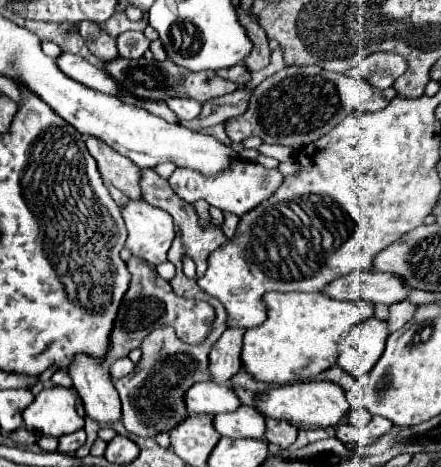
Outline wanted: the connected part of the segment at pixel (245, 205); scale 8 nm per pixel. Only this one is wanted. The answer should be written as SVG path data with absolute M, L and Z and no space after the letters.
M235 161L229 171L213 175L213 177L205 177L199 171L183 169L183 167L175 169L175 173L169 177L169 185L173 187L173 191L187 203L205 199L209 205L215 205L221 211L231 211L239 217L251 211L253 207L257 207L261 201L269 199L281 183L283 183L283 175L279 169L265 169L263 165L251 163L251 161Z

